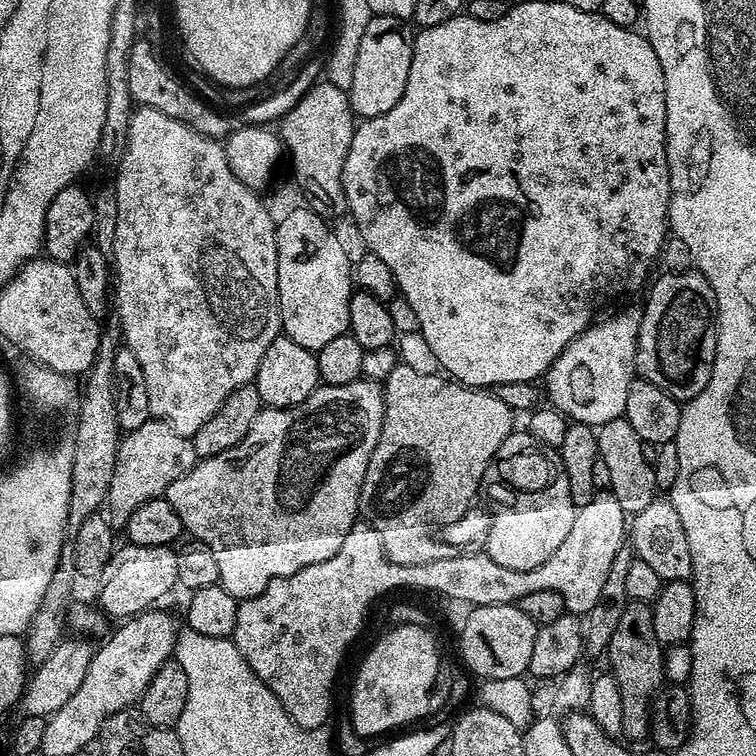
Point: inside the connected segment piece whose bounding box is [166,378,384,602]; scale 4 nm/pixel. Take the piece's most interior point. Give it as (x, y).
(285, 497)

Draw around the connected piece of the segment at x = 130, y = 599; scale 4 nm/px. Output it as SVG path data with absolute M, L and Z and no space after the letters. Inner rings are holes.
M125 543L124 548L117 547L108 564L104 567L100 584L99 607L103 609L109 617L120 616L119 618L129 618L145 609L151 609L159 605L159 600L178 584L178 558L177 549L172 546L138 546L137 544Z

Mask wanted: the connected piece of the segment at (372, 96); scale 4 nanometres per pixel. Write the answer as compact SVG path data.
M373 15L366 34L362 34L362 43L358 46L358 58L354 62L354 82L346 89L353 113L364 120L386 114L402 98L406 82L410 78L410 58L414 32L403 20L393 16Z

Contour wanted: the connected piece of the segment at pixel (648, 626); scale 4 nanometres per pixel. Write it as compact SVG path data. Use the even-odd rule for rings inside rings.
M629 602L622 610L622 619L614 629L614 638L610 638L606 659L610 674L618 682L622 694L622 733L629 741L640 740L649 735L652 723L652 710L660 687L665 687L664 654L665 645L658 642L654 634L652 609L647 603Z

